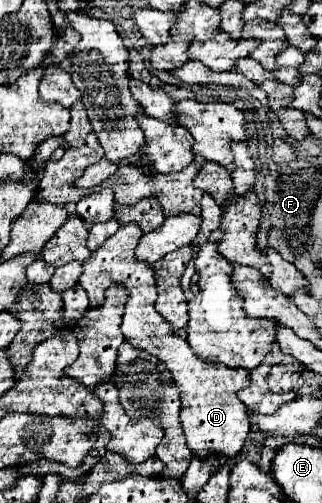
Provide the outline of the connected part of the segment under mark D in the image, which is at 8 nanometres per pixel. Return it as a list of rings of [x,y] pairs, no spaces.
[[[128,223],[120,227],[112,237],[104,241],[104,245],[84,261],[84,273],[80,275],[78,283],[86,289],[89,298],[89,307],[100,306],[105,300],[105,291],[112,283],[120,283],[128,289],[130,299],[126,305],[126,319],[122,325],[122,333],[126,341],[130,341],[132,347],[144,349],[158,357],[166,369],[172,375],[172,381],[180,389],[180,423],[188,441],[190,451],[194,451],[196,457],[208,457],[210,453],[218,453],[220,457],[234,457],[244,447],[246,435],[250,431],[250,421],[246,407],[236,397],[240,389],[244,389],[250,383],[250,371],[246,369],[230,369],[220,363],[206,363],[202,361],[188,341],[162,319],[162,315],[156,313],[154,301],[156,301],[156,277],[152,265],[146,265],[144,261],[138,261],[134,255],[134,249],[142,237],[142,231],[138,225]]]

